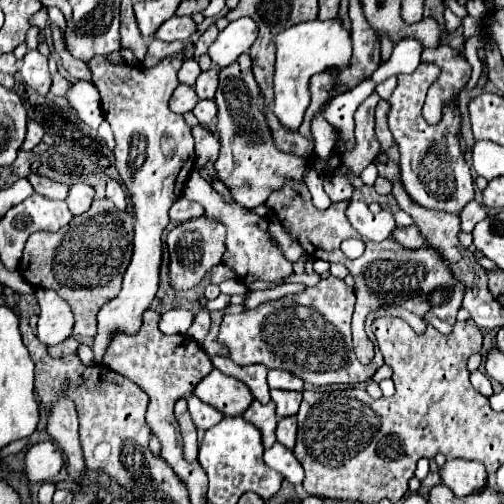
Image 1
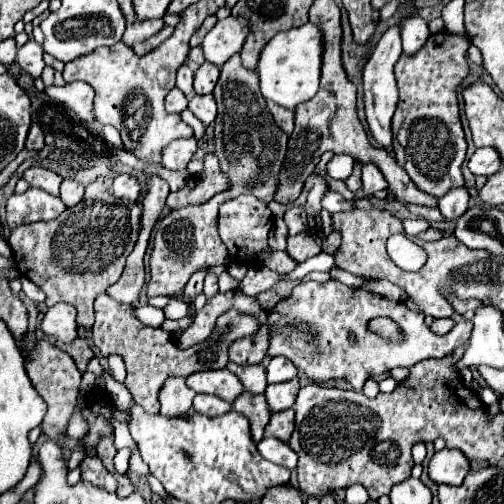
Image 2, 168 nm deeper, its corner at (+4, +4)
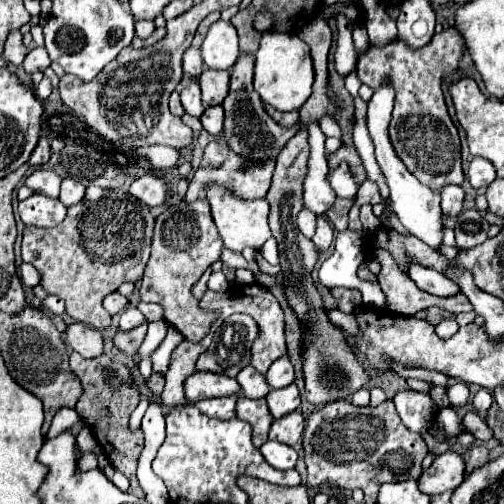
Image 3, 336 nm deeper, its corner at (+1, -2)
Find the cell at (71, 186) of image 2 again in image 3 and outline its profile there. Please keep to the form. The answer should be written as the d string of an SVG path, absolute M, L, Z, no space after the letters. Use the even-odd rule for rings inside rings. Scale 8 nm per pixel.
M64 178L62 180L62 190L60 190L60 202L68 208L78 204L84 198L84 184L72 180L72 178Z

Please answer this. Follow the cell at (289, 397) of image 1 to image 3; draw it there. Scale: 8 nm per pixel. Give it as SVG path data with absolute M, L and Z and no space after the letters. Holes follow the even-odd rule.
M290 384L280 390L270 390L266 396L268 408L274 418L282 418L290 412L294 412L300 406L300 392L296 384Z

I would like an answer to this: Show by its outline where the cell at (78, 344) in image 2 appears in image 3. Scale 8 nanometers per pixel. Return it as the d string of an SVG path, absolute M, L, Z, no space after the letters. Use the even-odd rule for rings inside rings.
M72 352L72 356L70 356L70 368L84 386L84 394L78 400L76 410L80 412L80 416L84 416L84 422L94 430L94 436L96 436L100 448L104 450L104 454L108 456L110 464L128 476L128 480L130 480L128 492L144 498L144 492L136 480L136 464L138 464L138 456L144 448L144 434L142 434L142 430L132 434L128 428L128 418L140 402L140 394L138 394L134 378L132 378L132 368L108 354L102 354L98 358L82 358L76 352Z

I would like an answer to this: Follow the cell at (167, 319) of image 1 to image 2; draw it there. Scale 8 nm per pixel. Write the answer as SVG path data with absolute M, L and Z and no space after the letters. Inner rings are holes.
M145 304L145 306L135 306L135 316L137 316L143 324L153 326L153 328L159 328L159 324L165 320L163 310L153 308L153 306L149 306L149 304Z

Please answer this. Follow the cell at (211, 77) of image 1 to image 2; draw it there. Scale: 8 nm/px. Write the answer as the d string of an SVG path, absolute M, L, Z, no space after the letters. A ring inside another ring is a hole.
M203 62L195 72L195 92L197 94L211 94L219 78L219 66Z

